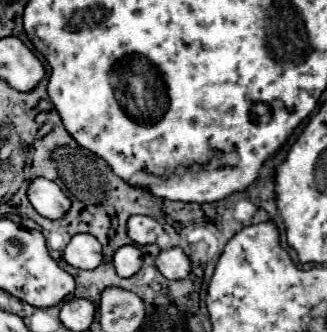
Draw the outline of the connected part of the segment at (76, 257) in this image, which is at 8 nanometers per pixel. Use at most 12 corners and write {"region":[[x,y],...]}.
{"region":[[74,235],[64,259],[76,269],[102,263],[102,247],[92,235]]}

